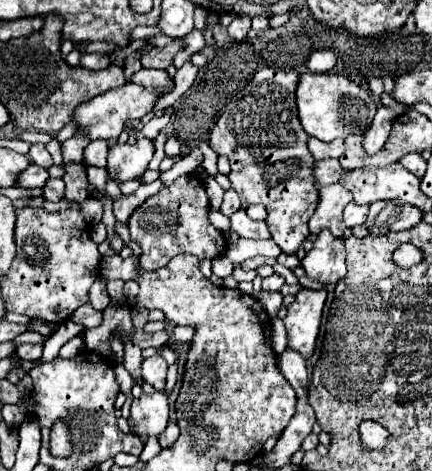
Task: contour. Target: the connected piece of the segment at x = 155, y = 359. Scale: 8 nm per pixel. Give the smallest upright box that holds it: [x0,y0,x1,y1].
[143,354,167,390]

